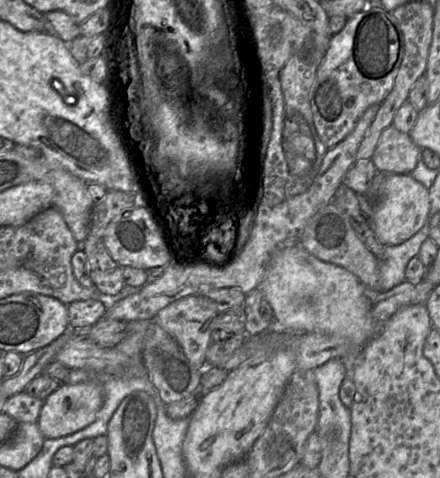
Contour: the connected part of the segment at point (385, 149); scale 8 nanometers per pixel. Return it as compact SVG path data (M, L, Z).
M391 125L382 132L371 160L379 172L411 175L421 159L421 152L409 134Z

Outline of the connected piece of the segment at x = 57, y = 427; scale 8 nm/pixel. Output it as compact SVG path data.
M93 381L77 384L61 383L45 400L37 425L45 438L60 438L91 424L103 404L102 386Z

